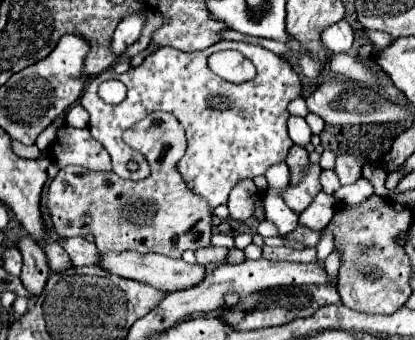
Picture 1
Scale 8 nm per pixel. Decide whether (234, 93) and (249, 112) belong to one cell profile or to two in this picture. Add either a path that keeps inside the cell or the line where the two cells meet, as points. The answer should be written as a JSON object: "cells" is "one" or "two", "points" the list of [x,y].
{"cells":"one","points":[[243,101]]}

